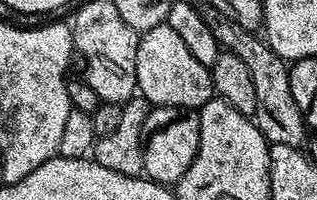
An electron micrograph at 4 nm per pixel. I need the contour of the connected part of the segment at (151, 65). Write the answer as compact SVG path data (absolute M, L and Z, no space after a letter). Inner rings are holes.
M167 23L142 32L137 45L137 91L148 104L159 107L179 107L175 109L203 109L209 100L216 98L215 86L211 80L211 68L201 65L189 51L180 34Z

